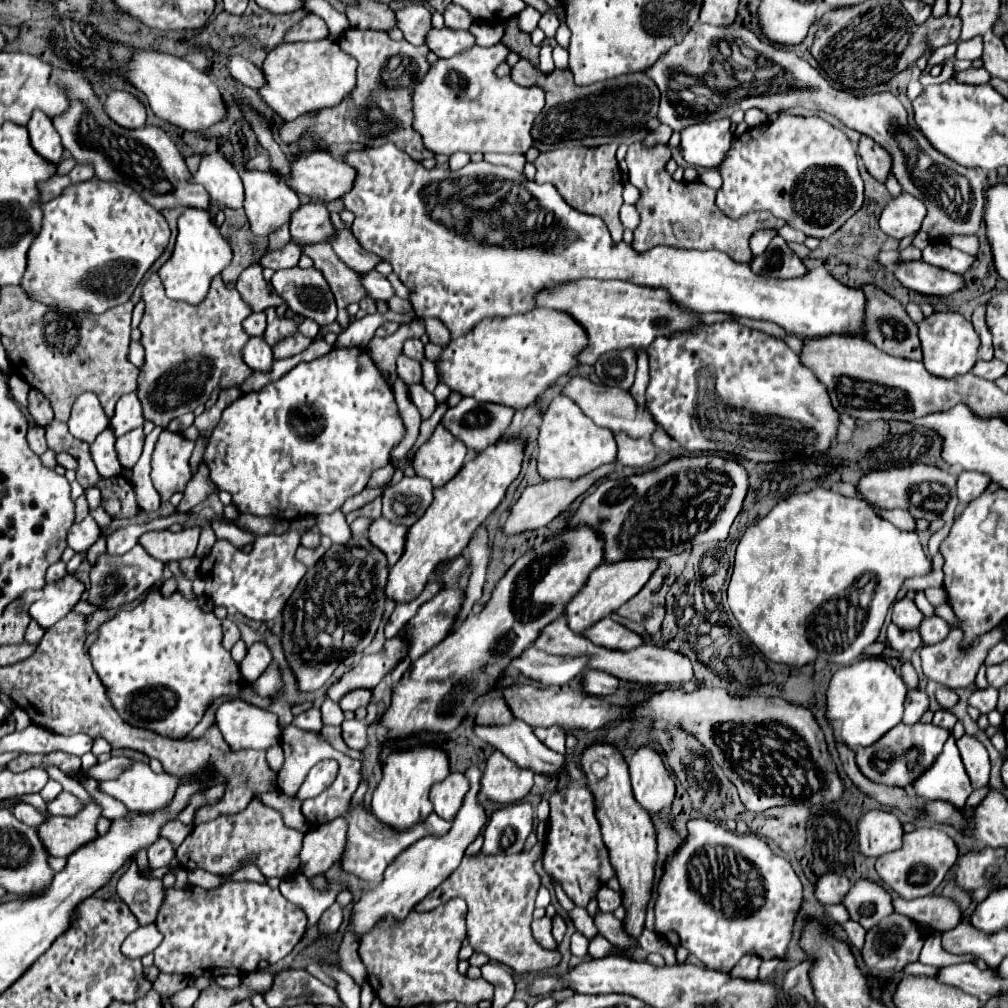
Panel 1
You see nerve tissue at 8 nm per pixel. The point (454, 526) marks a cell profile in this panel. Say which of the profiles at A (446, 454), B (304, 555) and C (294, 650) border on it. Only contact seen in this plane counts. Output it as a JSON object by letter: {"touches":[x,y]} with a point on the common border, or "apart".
{"A":{"touches":[454,475]},"B":"apart","C":{"touches":[386,583]}}

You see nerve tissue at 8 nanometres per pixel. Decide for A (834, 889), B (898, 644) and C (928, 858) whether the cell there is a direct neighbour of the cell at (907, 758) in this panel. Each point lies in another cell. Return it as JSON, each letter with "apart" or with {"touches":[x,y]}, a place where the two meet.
{"A":"apart","B":"apart","C":"apart"}

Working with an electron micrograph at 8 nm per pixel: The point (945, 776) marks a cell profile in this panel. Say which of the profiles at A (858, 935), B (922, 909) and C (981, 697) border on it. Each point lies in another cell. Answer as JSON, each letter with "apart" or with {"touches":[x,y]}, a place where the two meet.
{"A":"apart","B":"apart","C":"apart"}

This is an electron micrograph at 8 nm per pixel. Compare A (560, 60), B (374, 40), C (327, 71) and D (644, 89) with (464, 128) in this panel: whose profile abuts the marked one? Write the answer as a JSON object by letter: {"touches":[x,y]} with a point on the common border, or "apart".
{"A":"apart","B":{"touches":[412,114]},"C":"apart","D":{"touches":[530,85]}}

